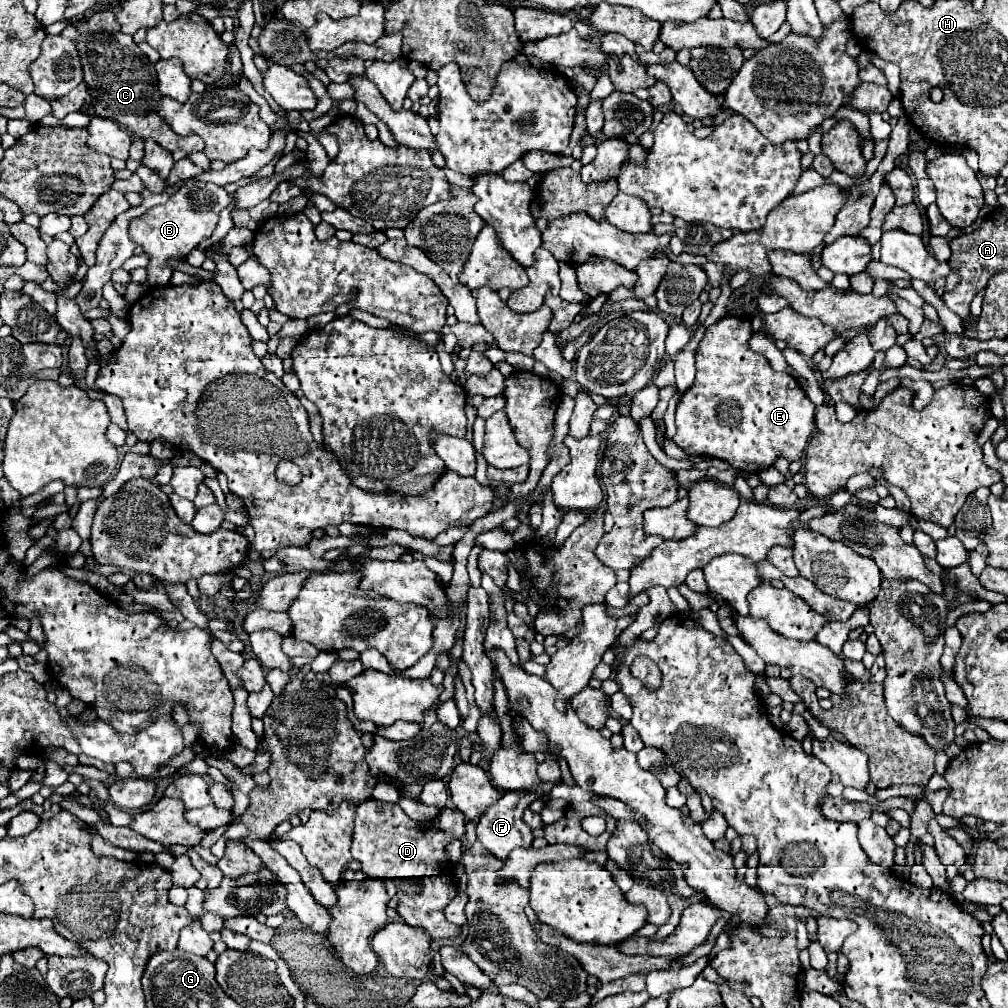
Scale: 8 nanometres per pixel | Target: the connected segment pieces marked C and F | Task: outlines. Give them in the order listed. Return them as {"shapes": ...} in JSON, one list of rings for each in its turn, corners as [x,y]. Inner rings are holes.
{"shapes":[[[[82,31],[76,45],[82,55],[84,81],[90,87],[90,105],[96,115],[102,115],[120,123],[130,133],[136,133],[142,139],[152,137],[160,147],[168,151],[182,149],[186,151],[186,155],[204,151],[204,141],[200,137],[196,135],[180,137],[156,115],[154,109],[162,97],[158,91],[156,71],[154,71],[154,65],[148,61],[148,57],[142,53],[142,49],[132,41],[132,35],[126,35],[120,31],[118,33]]],[[[516,791],[516,793],[504,793],[494,805],[490,805],[486,809],[486,813],[480,817],[478,825],[476,825],[476,835],[478,841],[498,859],[506,859],[508,853],[514,847],[530,847],[532,845],[532,829],[528,829],[528,825],[522,819],[524,809],[538,799],[538,793],[530,793],[530,791]]]]}

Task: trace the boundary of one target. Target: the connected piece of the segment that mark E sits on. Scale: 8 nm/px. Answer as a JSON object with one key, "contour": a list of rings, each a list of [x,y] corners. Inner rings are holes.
{"contour":[[[726,315],[710,325],[696,351],[696,379],[694,385],[682,395],[676,407],[676,435],[674,443],[690,455],[706,455],[728,461],[734,469],[744,473],[758,473],[770,467],[780,455],[788,461],[800,459],[808,437],[814,427],[816,405],[806,397],[798,381],[788,373],[778,373],[770,367],[768,359],[750,351],[748,339],[752,335],[748,317]]]}

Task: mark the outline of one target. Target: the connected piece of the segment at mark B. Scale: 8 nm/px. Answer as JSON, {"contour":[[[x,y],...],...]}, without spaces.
{"contour":[[[188,179],[176,193],[170,195],[168,203],[152,207],[148,213],[132,219],[130,237],[134,243],[144,247],[144,253],[150,257],[148,269],[148,283],[150,287],[164,287],[170,281],[172,269],[168,267],[168,257],[184,259],[204,237],[210,237],[218,225],[218,215],[222,209],[230,205],[232,197],[226,193],[224,187],[202,183],[196,179]]]}

